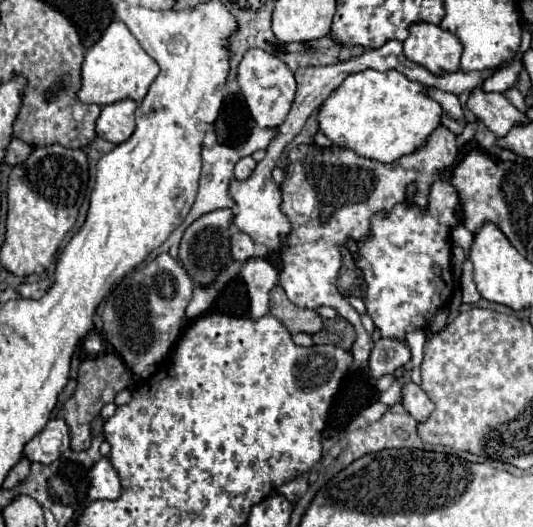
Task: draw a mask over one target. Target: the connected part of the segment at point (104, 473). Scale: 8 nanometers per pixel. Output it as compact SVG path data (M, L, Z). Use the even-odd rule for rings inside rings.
M102 457L90 471L88 471L90 487L88 487L88 499L90 501L108 501L120 497L120 479L114 467L106 457Z

